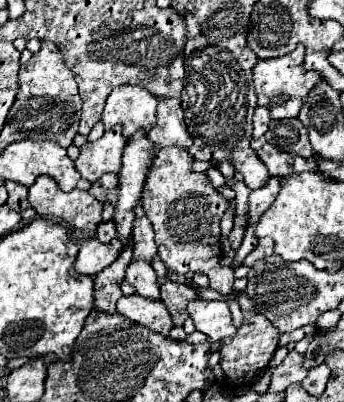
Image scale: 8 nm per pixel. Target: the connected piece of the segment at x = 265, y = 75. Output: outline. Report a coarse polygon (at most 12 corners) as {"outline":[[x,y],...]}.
{"outline":[[303,47],[253,67],[257,105],[297,117],[321,79]]}

